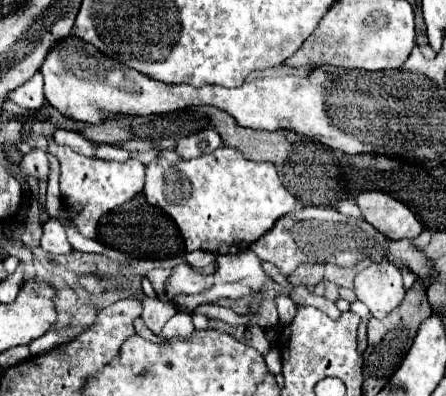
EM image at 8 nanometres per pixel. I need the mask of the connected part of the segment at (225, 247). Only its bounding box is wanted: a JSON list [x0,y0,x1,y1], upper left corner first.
[145,147,297,254]

